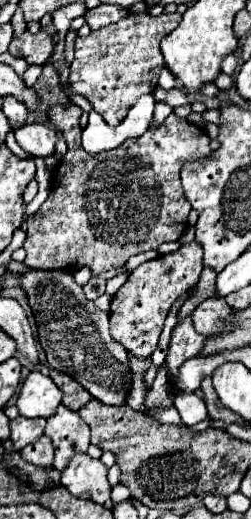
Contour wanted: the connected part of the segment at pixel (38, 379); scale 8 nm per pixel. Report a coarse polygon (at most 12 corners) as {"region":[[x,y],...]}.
{"region":[[40,371],[22,383],[24,417],[50,417],[62,391]]}

